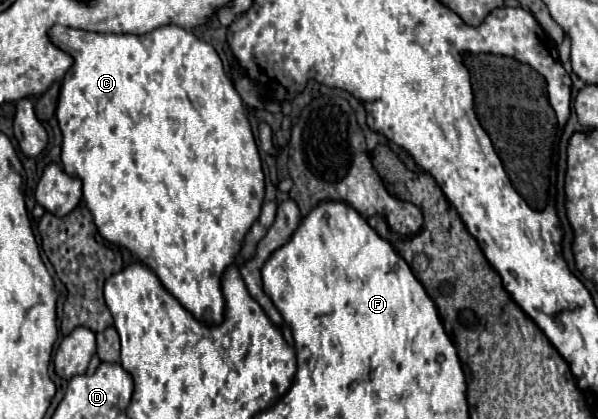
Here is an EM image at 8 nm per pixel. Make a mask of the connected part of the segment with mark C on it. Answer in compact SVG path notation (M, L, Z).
M53 25L49 29L49 39L55 47L69 53L73 57L73 65L67 71L59 103L57 103L57 121L63 133L63 147L61 147L61 161L63 169L79 177L83 181L83 199L89 207L93 221L99 233L121 247L127 247L131 253L137 255L145 265L149 265L163 287L189 311L197 321L207 325L219 325L223 321L223 295L221 295L221 275L227 265L235 263L237 253L241 249L243 237L249 227L257 221L263 195L265 195L265 179L261 171L261 159L257 153L257 145L251 133L249 119L245 115L243 101L231 79L223 71L223 63L213 49L213 45L202 39L197 39L194 33L189 33L177 25L165 25L145 35L131 35L131 33L98 33L85 29L71 29L63 25Z

